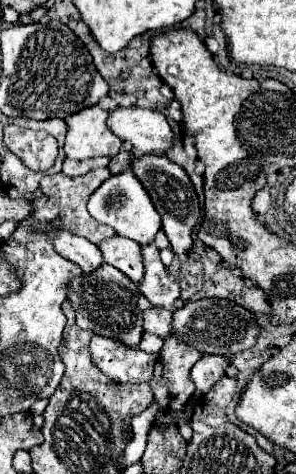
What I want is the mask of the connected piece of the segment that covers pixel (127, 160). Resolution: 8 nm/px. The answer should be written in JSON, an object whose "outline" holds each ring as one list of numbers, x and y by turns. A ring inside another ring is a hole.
{"outline":[[123,149,123,151,119,151,119,153,111,159,109,169,111,169,111,173,113,173,113,175,123,173,123,171,131,169,131,161,133,161,133,153,131,153,131,151,127,151,127,149]]}

